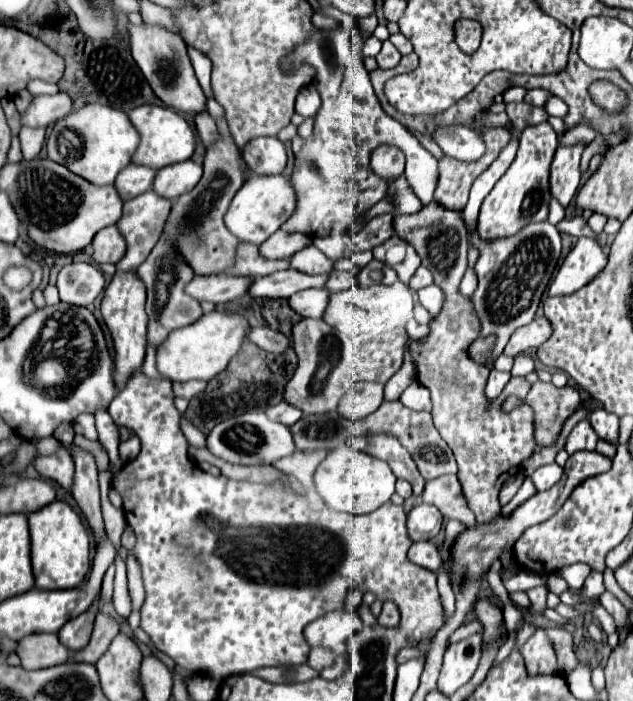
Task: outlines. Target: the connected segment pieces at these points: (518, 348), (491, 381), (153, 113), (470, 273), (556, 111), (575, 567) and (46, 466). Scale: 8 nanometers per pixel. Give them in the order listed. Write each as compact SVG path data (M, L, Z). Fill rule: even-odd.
M538 316L530 324L518 328L510 336L504 352L510 354L510 356L516 356L518 352L526 352L530 348L538 348L550 338L550 332L552 332L552 328L550 328L550 322L546 320L546 316Z
M492 368L490 378L488 378L488 384L486 384L486 396L496 398L502 392L502 388L506 386L508 380L510 380L510 372L500 372L500 370Z
M144 104L144 106L130 110L128 116L140 134L138 152L134 152L134 164L146 164L146 166L152 166L154 170L160 170L164 166L184 162L192 156L194 146L196 146L194 134L192 134L192 128L188 126L188 122L178 112L174 112L170 108L162 108L162 106Z
M468 268L468 270L466 270L466 274L464 274L464 278L462 278L460 290L462 290L462 294L470 296L470 294L474 292L474 288L476 288L476 276L474 276L474 268Z
M552 96L552 98L548 100L546 110L548 110L548 114L550 114L550 116L558 116L558 118L564 118L564 116L566 116L566 112L568 112L566 104L564 104L562 100L558 100L556 96Z
M572 564L568 568L562 568L558 574L570 584L570 590L580 590L590 572L592 570L586 564Z
M64 446L54 456L36 456L34 468L42 478L50 478L58 482L66 492L70 492L70 484L74 484L74 460Z

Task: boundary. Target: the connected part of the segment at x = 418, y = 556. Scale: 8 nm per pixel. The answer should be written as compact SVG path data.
M414 542L408 550L408 558L410 562L422 566L422 568L428 568L432 572L438 570L438 566L442 564L440 560L440 552L438 552L438 546L434 542Z

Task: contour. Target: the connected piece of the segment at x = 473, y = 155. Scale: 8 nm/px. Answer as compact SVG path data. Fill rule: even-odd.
M440 126L432 132L434 142L452 158L476 162L484 156L486 146L482 136L466 126Z

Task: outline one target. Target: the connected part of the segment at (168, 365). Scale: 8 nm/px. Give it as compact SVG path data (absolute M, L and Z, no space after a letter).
M222 312L204 314L194 324L170 332L166 344L162 344L162 348L158 348L156 352L156 370L160 372L160 376L172 382L188 382L188 380L208 382L228 366L230 358L240 350L242 342L246 340L246 332L248 322L238 314L222 314Z

